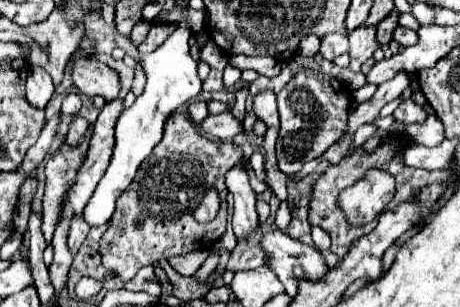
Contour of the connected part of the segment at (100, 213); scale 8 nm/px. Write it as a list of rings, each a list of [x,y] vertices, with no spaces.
[[[182,16],[182,18],[174,20],[174,32],[166,38],[166,42],[158,50],[154,50],[146,56],[138,53],[136,59],[140,60],[142,68],[146,72],[146,78],[148,78],[146,88],[142,92],[142,96],[138,96],[136,102],[126,112],[122,112],[118,118],[116,146],[114,146],[112,162],[84,210],[84,220],[90,226],[102,226],[110,220],[110,216],[114,213],[114,204],[116,204],[118,194],[122,194],[122,190],[126,190],[130,186],[138,166],[162,140],[164,120],[168,118],[168,114],[174,112],[176,108],[180,108],[186,100],[196,98],[202,92],[202,80],[198,78],[198,64],[190,56],[190,46],[188,46],[190,34],[192,34],[190,20],[186,16]]]

